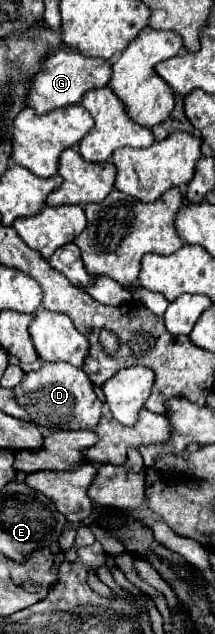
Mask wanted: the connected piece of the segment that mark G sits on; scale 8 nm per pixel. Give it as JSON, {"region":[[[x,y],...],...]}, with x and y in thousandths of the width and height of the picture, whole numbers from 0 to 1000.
{"region":[[[298,73],[260,79],[233,91],[214,91],[186,117],[158,120],[130,148],[130,167],[158,170],[167,180],[214,180],[260,170],[363,164],[409,142],[493,136],[512,129],[512,120],[521,120],[521,101],[502,95],[391,88],[381,82]]]}

